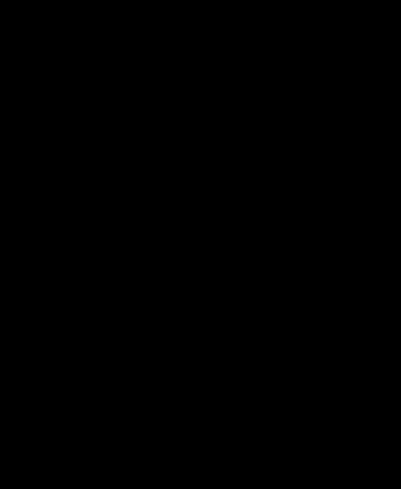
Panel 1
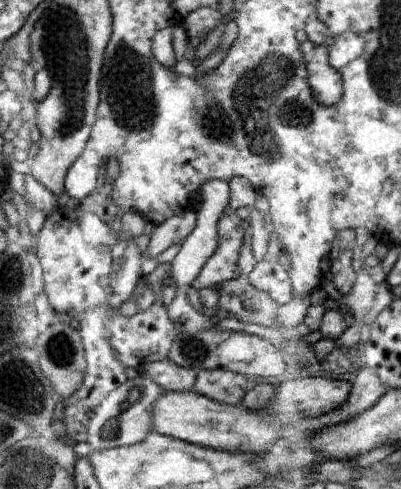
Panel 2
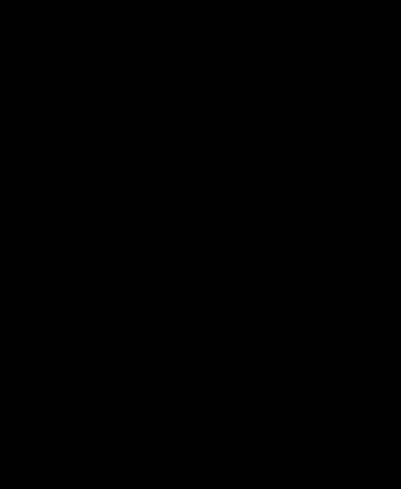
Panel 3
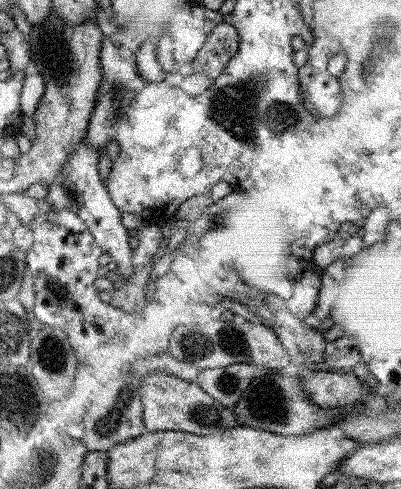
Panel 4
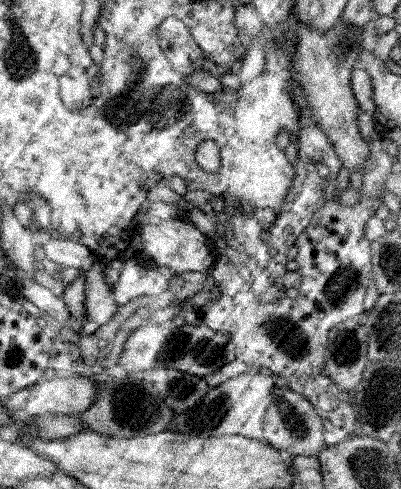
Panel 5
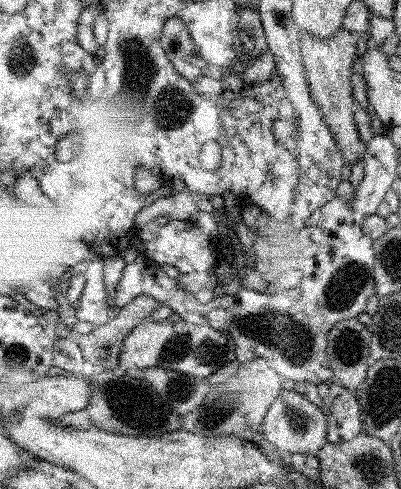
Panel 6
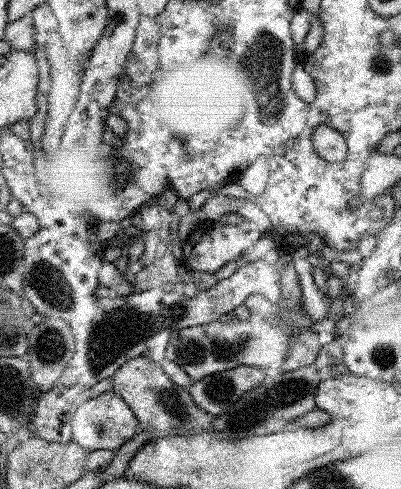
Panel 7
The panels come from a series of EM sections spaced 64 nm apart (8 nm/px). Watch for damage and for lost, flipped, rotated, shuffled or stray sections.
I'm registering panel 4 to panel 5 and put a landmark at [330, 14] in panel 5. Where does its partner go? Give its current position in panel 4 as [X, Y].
[65, 19]

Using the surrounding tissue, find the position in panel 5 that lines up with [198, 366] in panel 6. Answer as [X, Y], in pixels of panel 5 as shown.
[198, 366]

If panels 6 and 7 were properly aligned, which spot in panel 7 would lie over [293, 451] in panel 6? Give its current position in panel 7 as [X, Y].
[107, 451]

